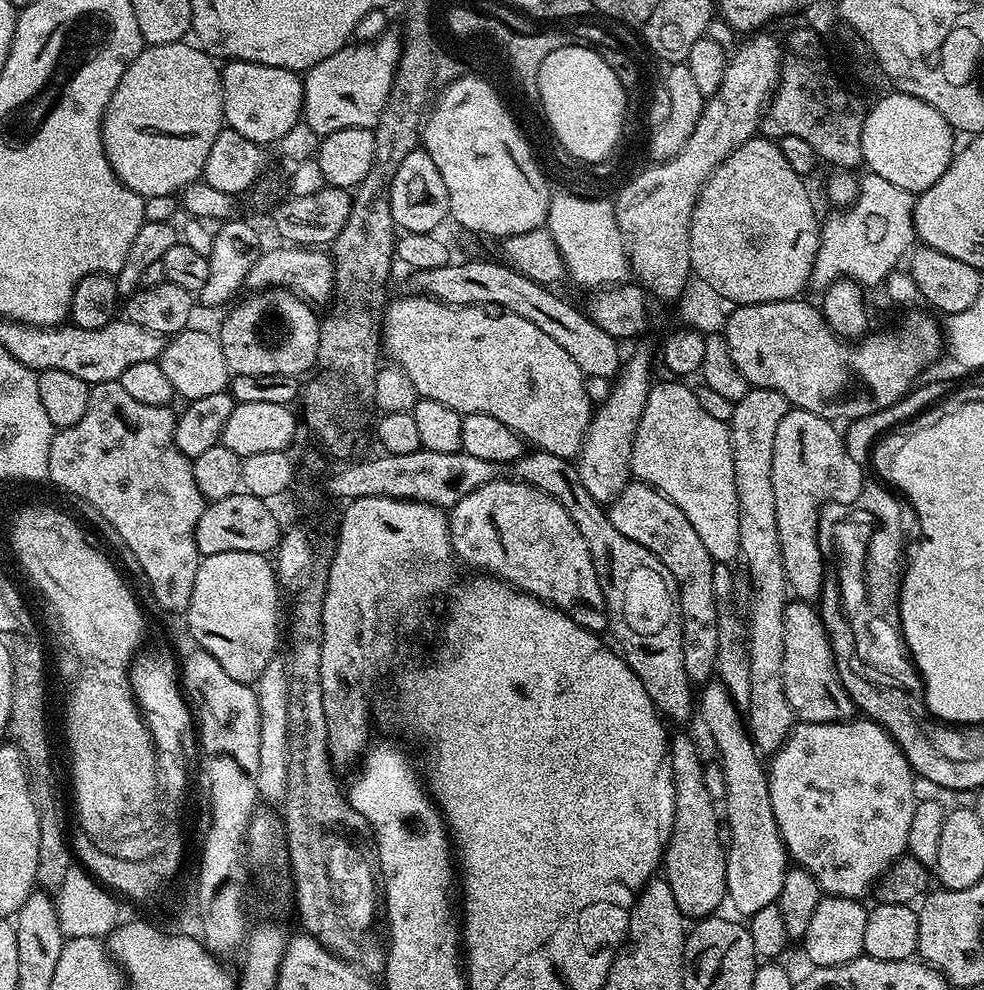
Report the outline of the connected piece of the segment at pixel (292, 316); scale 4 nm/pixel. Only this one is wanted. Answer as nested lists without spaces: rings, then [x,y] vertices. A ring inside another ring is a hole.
[[[266,288],[263,290],[256,290],[251,293],[252,297],[249,300],[244,300],[228,317],[224,320],[224,325],[218,329],[220,338],[220,345],[222,346],[222,354],[226,354],[226,366],[232,376],[238,374],[290,374],[297,378],[303,377],[303,372],[308,372],[313,367],[317,367],[318,361],[316,355],[318,354],[318,338],[320,337],[320,320],[315,316],[313,305],[309,301],[304,300],[301,296],[295,296],[289,292],[287,288]]]

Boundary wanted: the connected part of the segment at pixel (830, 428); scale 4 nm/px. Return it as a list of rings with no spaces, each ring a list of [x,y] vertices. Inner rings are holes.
[[[789,407],[788,412],[784,415],[782,422],[778,426],[778,431],[774,434],[774,470],[770,470],[770,482],[774,482],[774,510],[778,510],[778,542],[782,542],[782,566],[786,566],[788,586],[791,595],[795,597],[795,599],[805,602],[819,601],[820,591],[824,585],[824,573],[826,571],[826,565],[824,565],[824,552],[820,549],[820,547],[822,547],[822,541],[820,539],[820,513],[825,505],[827,505],[824,503],[826,503],[827,500],[834,499],[839,492],[853,492],[853,494],[861,493],[866,483],[866,476],[864,476],[863,471],[865,471],[865,469],[862,465],[852,461],[850,455],[847,454],[841,429],[837,427],[833,421],[822,418],[818,414],[810,414],[810,410]]]

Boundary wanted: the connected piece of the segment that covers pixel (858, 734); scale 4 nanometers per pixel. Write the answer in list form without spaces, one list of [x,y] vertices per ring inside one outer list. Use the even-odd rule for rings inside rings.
[[[853,718],[838,722],[797,723],[783,746],[777,752],[771,753],[770,760],[772,760],[772,765],[769,763],[766,768],[770,803],[773,806],[774,818],[777,819],[777,828],[780,831],[787,855],[815,878],[821,893],[850,898],[851,900],[860,900],[867,892],[869,895],[875,889],[881,876],[908,850],[910,822],[914,818],[918,795],[916,796],[917,781],[914,779],[914,773],[906,754],[902,754],[902,750],[898,750],[894,738],[890,738],[890,734],[886,734],[886,730],[882,730],[882,726],[878,726],[867,718]]]

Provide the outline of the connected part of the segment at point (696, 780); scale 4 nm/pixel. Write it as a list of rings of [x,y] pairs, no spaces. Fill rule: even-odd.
[[[673,739],[670,744],[670,768],[672,764],[672,804],[676,809],[672,812],[672,833],[667,833],[666,836],[666,847],[664,850],[664,854],[662,857],[662,871],[667,876],[667,880],[670,882],[670,885],[675,888],[674,894],[674,902],[678,906],[678,910],[683,914],[686,918],[692,918],[692,916],[696,916],[695,918],[707,918],[713,913],[717,911],[716,908],[720,903],[725,903],[728,890],[727,890],[727,855],[726,855],[726,847],[718,840],[718,830],[721,826],[722,820],[718,815],[716,817],[716,808],[712,805],[712,792],[708,789],[708,784],[704,781],[704,764],[700,761],[700,752],[696,749],[696,744],[692,740],[676,740]]]

